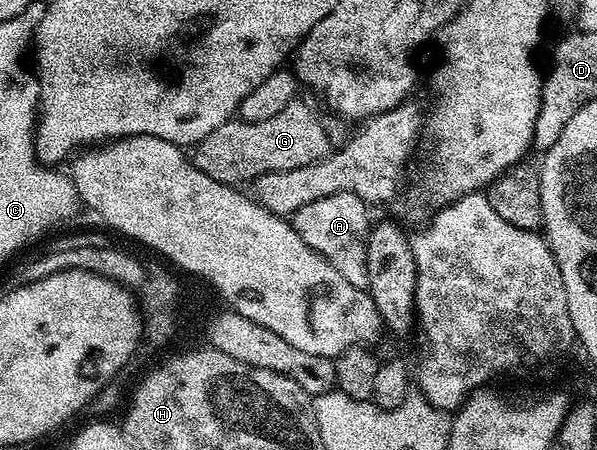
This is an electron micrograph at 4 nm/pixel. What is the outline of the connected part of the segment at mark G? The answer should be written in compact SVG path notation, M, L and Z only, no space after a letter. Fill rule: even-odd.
M297 97L285 105L281 113L266 121L232 121L213 129L209 137L194 144L193 162L198 171L213 177L213 181L243 185L246 179L255 181L270 171L311 164L327 156L332 149L331 135L320 113L309 102Z

